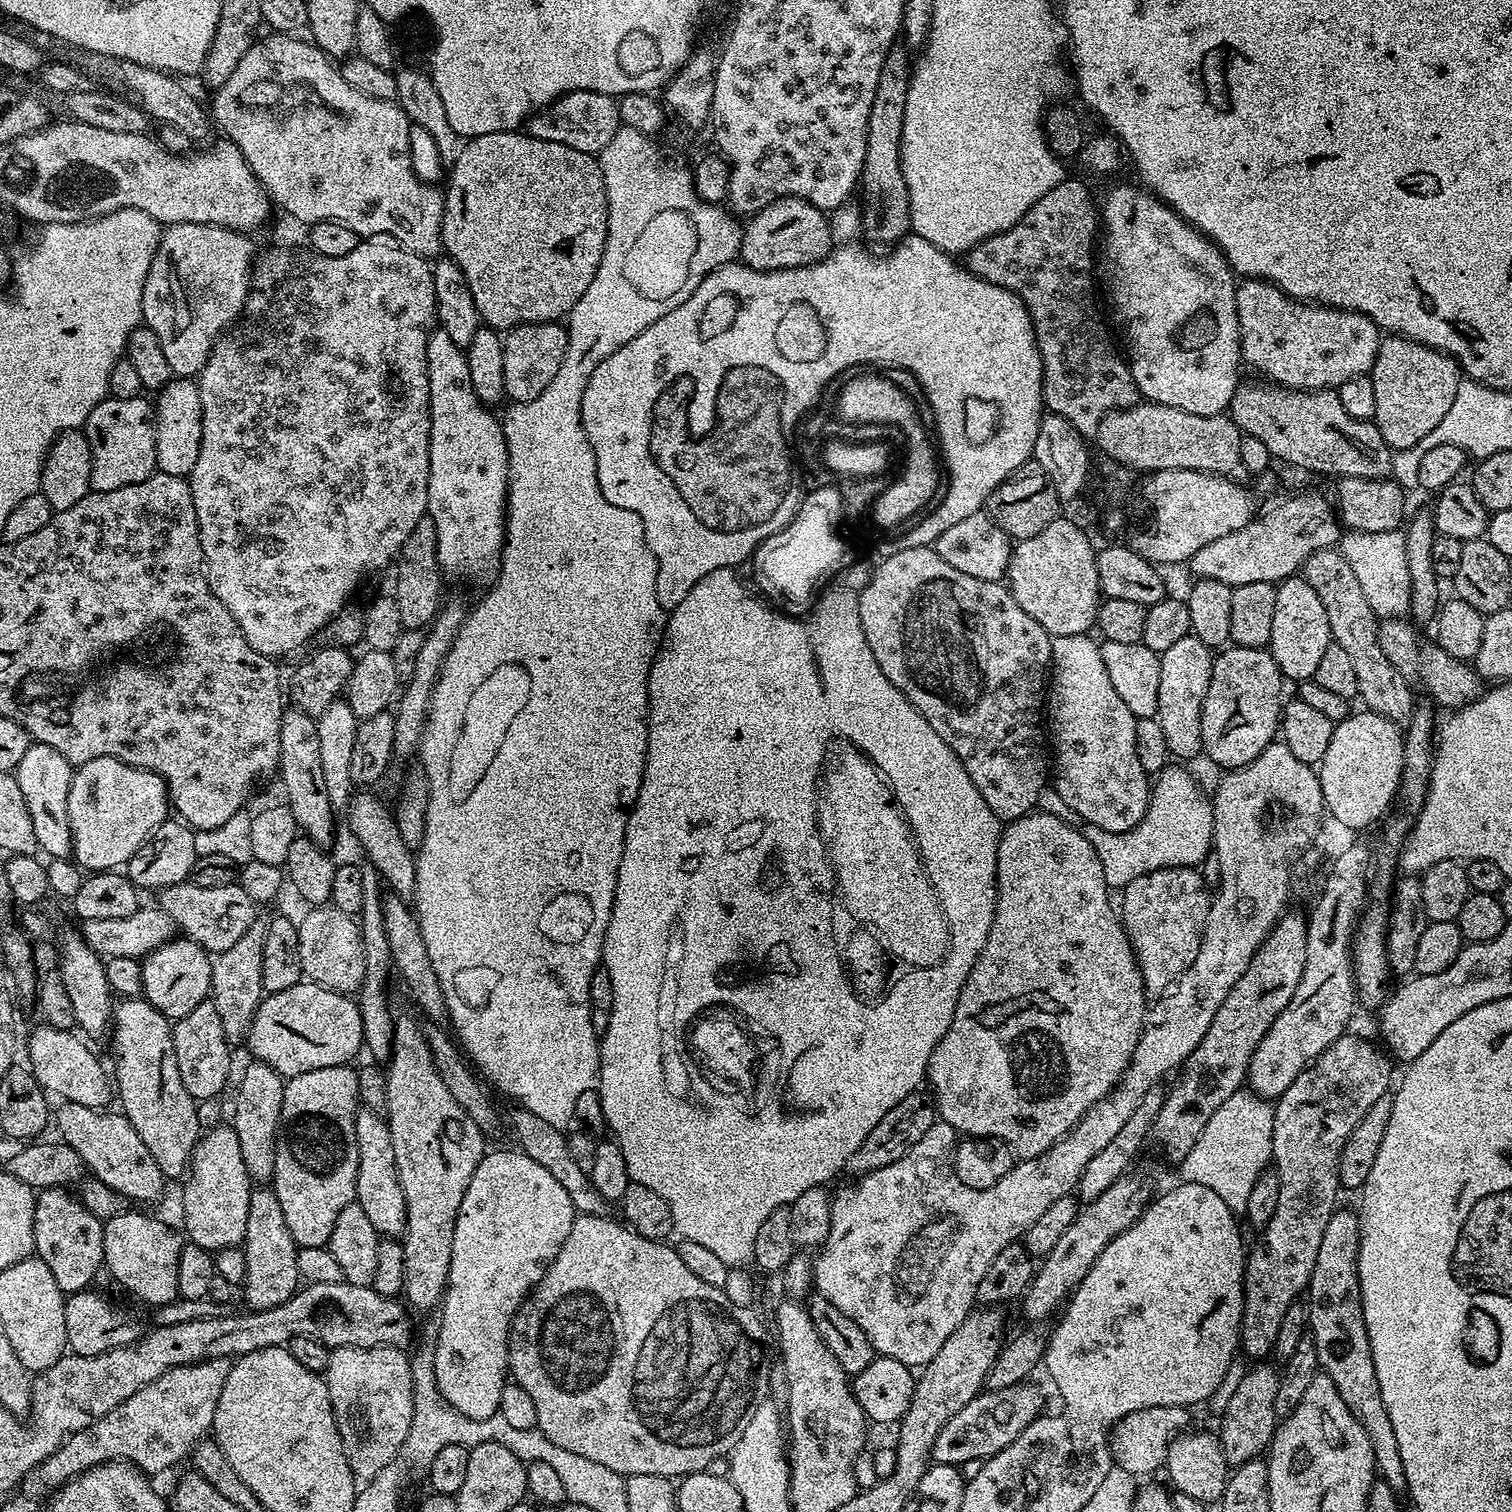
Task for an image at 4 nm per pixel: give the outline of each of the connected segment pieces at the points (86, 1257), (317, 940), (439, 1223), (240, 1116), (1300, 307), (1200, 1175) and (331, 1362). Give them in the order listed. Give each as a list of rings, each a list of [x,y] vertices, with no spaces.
[[[49,1186],[37,1195],[36,1198],[36,1209],[34,1210],[34,1226],[32,1229],[34,1230],[34,1242],[36,1243],[35,1255],[39,1256],[42,1262],[46,1262],[46,1266],[50,1266],[50,1274],[54,1274],[54,1278],[58,1282],[58,1286],[60,1289],[64,1291],[66,1294],[71,1294],[73,1292],[82,1292],[85,1291],[89,1287],[88,1284],[92,1279],[96,1276],[96,1271],[101,1271],[103,1262],[104,1262],[104,1226],[105,1221],[99,1220],[94,1214],[90,1214],[90,1210],[86,1210],[84,1205],[80,1203],[79,1199],[75,1195],[67,1196],[64,1193],[65,1189],[60,1186]]]
[[[316,906],[311,910],[308,910],[308,913],[304,916],[304,921],[299,921],[298,931],[300,933],[300,970],[301,973],[311,983],[319,984],[322,988],[331,988],[334,992],[343,992],[345,994],[352,994],[357,991],[360,987],[360,983],[363,981],[364,974],[364,952],[363,952],[363,942],[361,940],[360,935],[360,926],[359,923],[349,913],[343,912],[342,910],[338,910],[337,908],[333,908],[331,906]]]
[[[412,1016],[395,1017],[391,1059],[386,1064],[388,1077],[388,1103],[386,1121],[390,1130],[390,1142],[394,1142],[394,1162],[400,1175],[402,1194],[406,1198],[406,1222],[402,1243],[404,1246],[404,1291],[403,1295],[420,1312],[435,1309],[441,1303],[448,1286],[450,1254],[454,1242],[454,1226],[466,1186],[486,1154],[486,1137],[478,1130],[474,1118],[454,1102],[454,1094],[446,1086],[440,1069],[428,1045],[425,1029]]]
[[[252,1062],[241,1074],[240,1085],[236,1088],[236,1105],[232,1108],[230,1126],[236,1131],[238,1146],[242,1150],[242,1162],[246,1162],[248,1175],[256,1182],[268,1182],[273,1177],[276,1131],[280,1129],[285,1083],[285,1077],[276,1073],[270,1065]]]
[[[1244,278],[1237,283],[1236,313],[1240,327],[1240,355],[1243,363],[1253,364],[1258,371],[1268,375],[1265,377],[1269,381],[1279,384],[1282,388],[1336,390],[1342,382],[1350,378],[1369,375],[1378,358],[1382,332],[1369,316],[1343,308],[1294,300],[1266,280]]]
[[[1248,1090],[1238,1091],[1222,1102],[1206,1122],[1198,1142],[1181,1161],[1183,1181],[1207,1186],[1232,1211],[1242,1212],[1250,1198],[1251,1187],[1272,1160],[1273,1110],[1274,1106],[1269,1101]]]
[[[333,1348],[328,1353],[328,1367],[326,1369],[326,1383],[330,1402],[332,1403],[332,1413],[336,1415],[336,1425],[338,1434],[342,1438],[344,1453],[348,1459],[348,1465],[353,1476],[361,1481],[367,1482],[381,1472],[381,1470],[400,1455],[400,1447],[406,1438],[412,1421],[412,1366],[409,1357],[404,1357],[405,1353],[398,1348]]]

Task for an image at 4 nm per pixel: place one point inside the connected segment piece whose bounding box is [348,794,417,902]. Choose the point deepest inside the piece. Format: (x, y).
(374, 828)

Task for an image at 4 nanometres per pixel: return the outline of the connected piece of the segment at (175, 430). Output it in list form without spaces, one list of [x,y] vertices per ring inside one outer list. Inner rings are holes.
[[[173,378],[155,397],[154,415],[157,469],[171,476],[191,477],[202,442],[202,398],[197,381],[192,378]]]

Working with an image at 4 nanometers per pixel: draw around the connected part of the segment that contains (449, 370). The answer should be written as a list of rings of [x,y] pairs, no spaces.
[[[437,327],[429,331],[428,345],[426,346],[426,362],[428,363],[428,377],[430,378],[430,402],[432,403],[432,429],[430,430],[430,474],[428,475],[428,510],[436,533],[438,534],[438,558],[441,569],[445,573],[457,572],[460,576],[472,575],[480,580],[483,576],[489,578],[497,575],[500,567],[500,558],[504,551],[504,538],[506,535],[506,505],[508,503],[508,443],[504,437],[504,425],[499,419],[491,416],[489,409],[481,404],[479,398],[474,395],[474,382],[470,382],[470,366],[465,349],[459,348],[454,342],[450,342],[450,334],[446,330]]]

